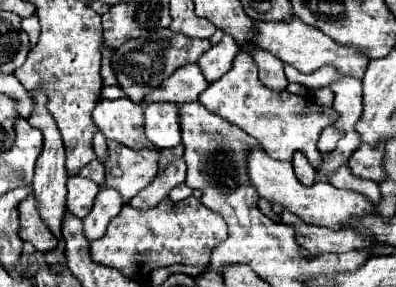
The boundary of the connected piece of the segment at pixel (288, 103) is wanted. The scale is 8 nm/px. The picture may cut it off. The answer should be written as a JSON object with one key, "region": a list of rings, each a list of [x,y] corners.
{"region":[[[239,51],[239,55],[233,61],[233,67],[219,81],[211,83],[201,93],[199,101],[209,111],[215,111],[215,115],[237,125],[247,135],[255,137],[263,145],[263,149],[271,153],[271,157],[291,161],[295,151],[303,151],[313,167],[319,165],[317,139],[325,127],[333,125],[331,121],[335,121],[337,115],[331,107],[317,105],[309,97],[293,95],[289,91],[275,93],[267,89],[257,77],[255,61],[245,51]]]}

